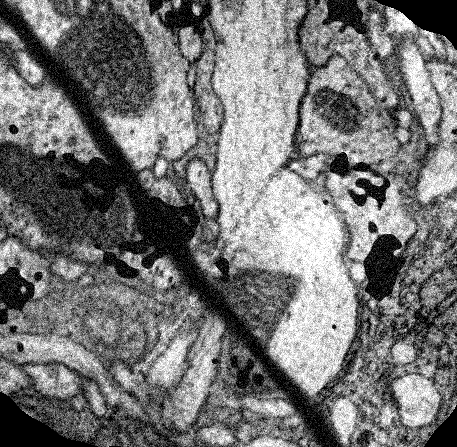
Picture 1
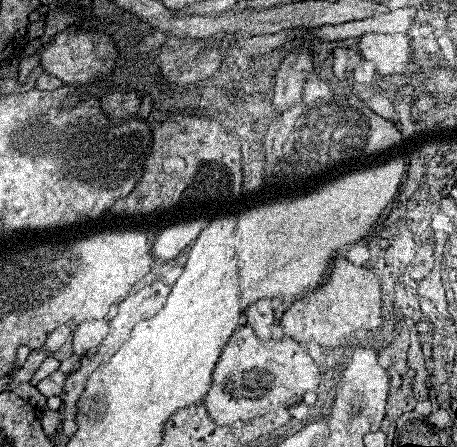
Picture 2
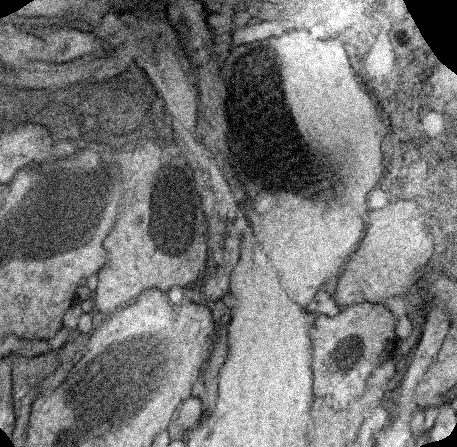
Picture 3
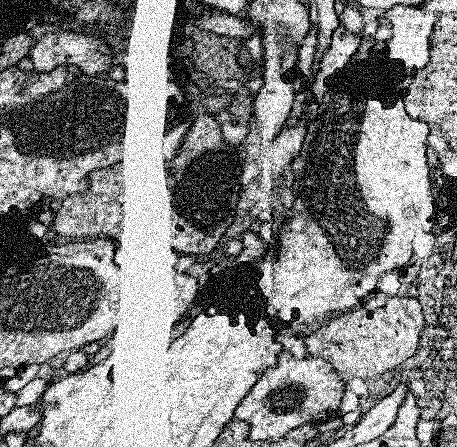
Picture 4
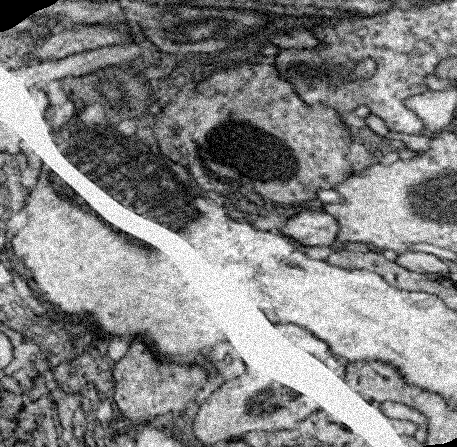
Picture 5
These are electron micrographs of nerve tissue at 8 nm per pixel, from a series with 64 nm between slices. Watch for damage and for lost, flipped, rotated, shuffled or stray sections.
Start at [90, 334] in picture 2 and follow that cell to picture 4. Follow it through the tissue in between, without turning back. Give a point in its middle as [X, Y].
[77, 363]

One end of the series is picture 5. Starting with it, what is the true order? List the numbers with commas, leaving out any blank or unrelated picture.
5, 2, 1, 3, 4

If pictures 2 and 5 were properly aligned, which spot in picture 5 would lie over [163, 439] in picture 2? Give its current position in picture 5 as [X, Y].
[394, 388]

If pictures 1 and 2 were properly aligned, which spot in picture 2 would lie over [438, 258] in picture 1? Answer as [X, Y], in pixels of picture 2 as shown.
[418, 320]

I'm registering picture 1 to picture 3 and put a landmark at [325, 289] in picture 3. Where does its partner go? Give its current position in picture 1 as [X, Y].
[311, 180]

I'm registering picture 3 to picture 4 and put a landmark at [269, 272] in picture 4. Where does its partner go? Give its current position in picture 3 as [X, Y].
[262, 259]

